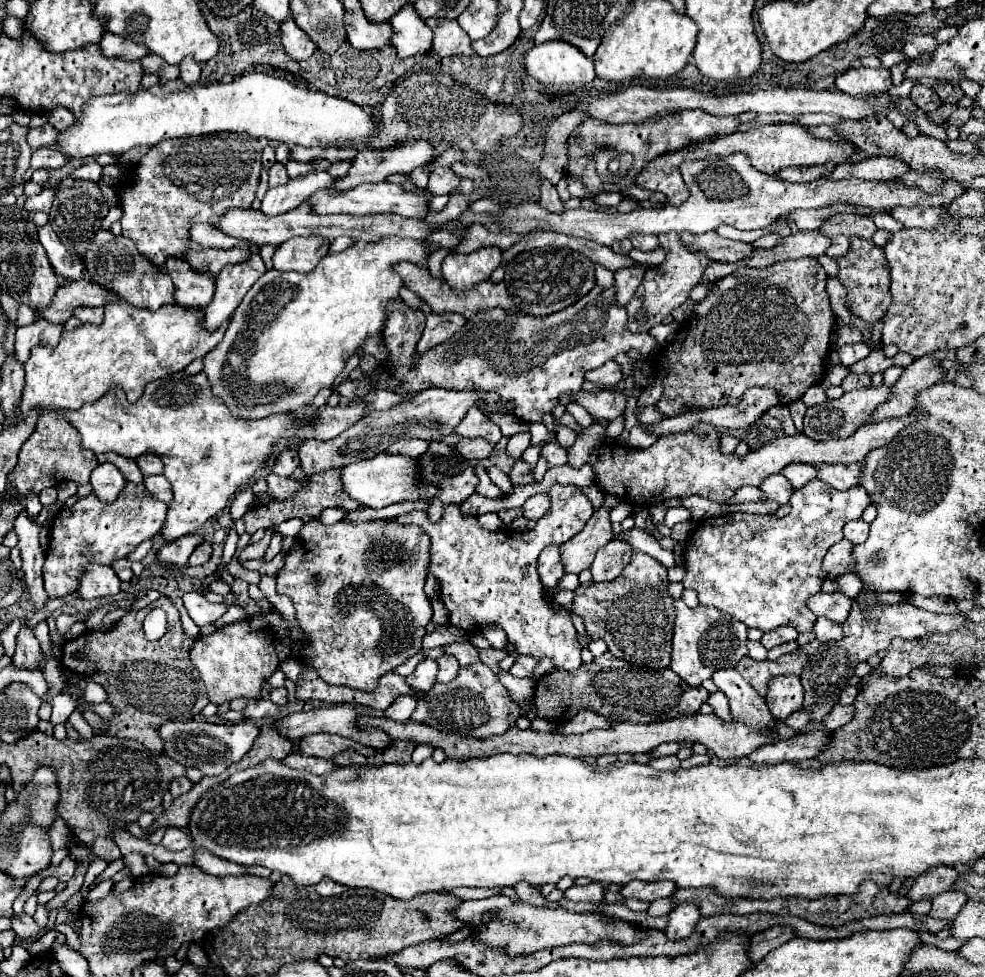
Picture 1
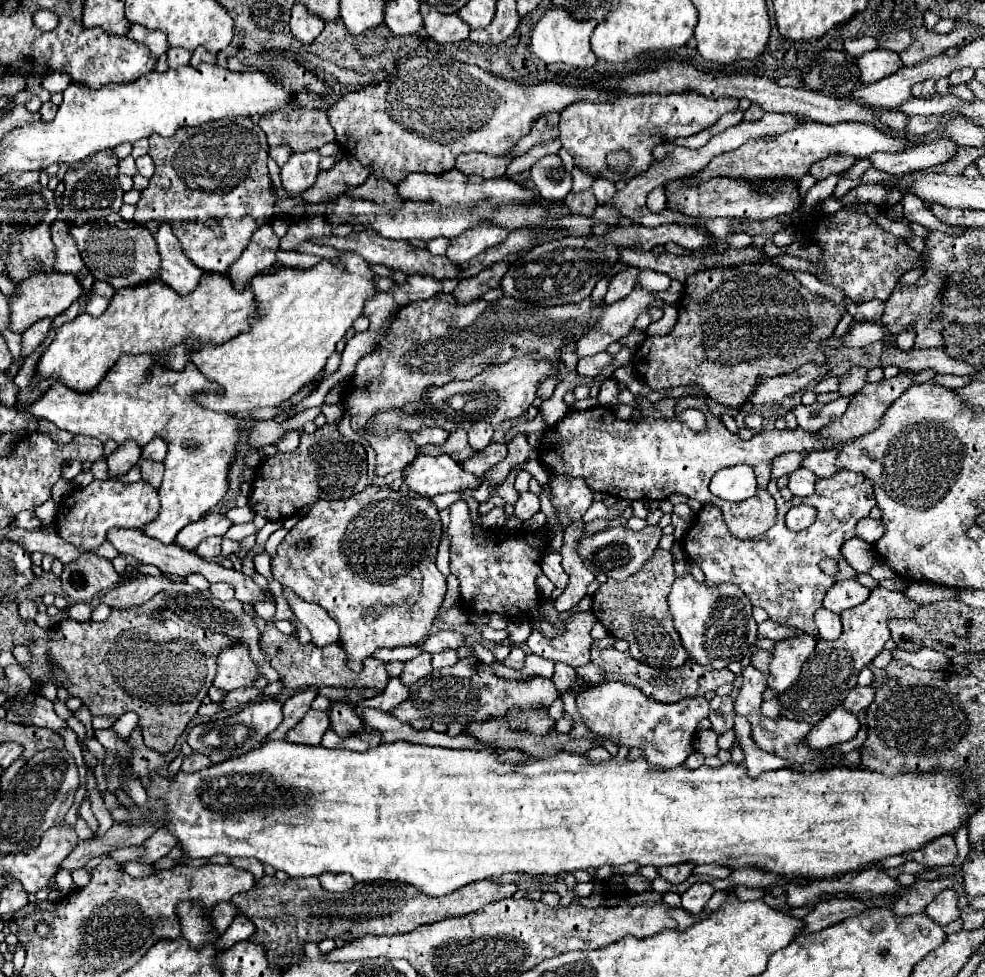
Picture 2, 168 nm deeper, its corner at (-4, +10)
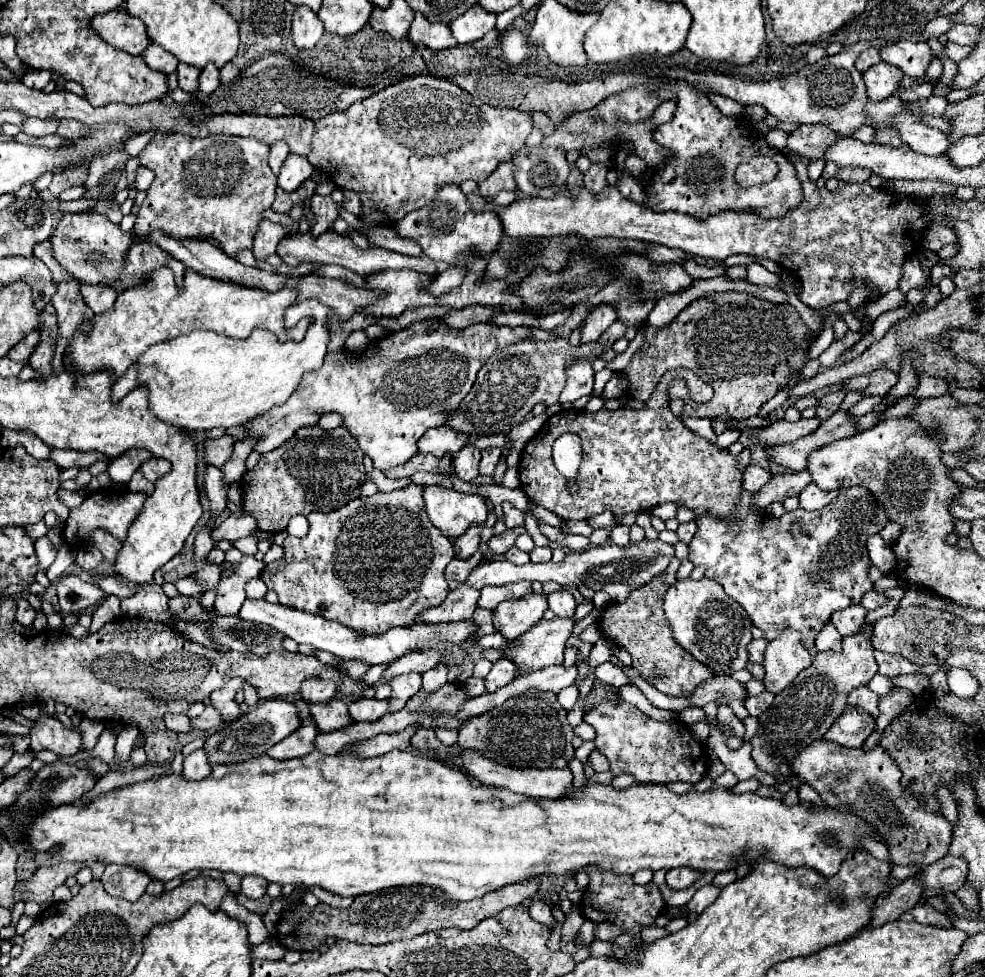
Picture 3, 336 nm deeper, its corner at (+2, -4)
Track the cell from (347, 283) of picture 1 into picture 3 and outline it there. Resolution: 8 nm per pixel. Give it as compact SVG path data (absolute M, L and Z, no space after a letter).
M304 300L286 310L286 326L294 326L302 316L314 316L314 322L308 326L304 340L300 342L284 342L280 344L272 332L254 329L248 338L236 340L220 336L212 330L192 330L190 334L172 338L168 342L160 342L150 346L138 360L138 384L148 388L148 404L152 414L178 426L182 430L210 430L210 428L232 428L242 426L252 420L256 414L268 412L272 406L286 402L286 398L296 390L300 378L308 370L318 370L322 366L322 358L326 354L326 346L330 340L330 308L320 304L318 300Z

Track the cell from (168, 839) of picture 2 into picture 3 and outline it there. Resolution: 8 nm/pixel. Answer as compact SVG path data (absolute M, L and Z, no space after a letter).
M112 864L112 866L106 866L100 882L104 884L104 890L110 896L136 902L144 894L150 878L146 874L136 874L136 870L128 866Z

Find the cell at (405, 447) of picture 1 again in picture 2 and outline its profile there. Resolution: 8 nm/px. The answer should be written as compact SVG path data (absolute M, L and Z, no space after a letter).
M422 428L418 432L412 432L410 438L416 442L416 446L426 446L426 444L442 444L446 440L448 432L442 428Z

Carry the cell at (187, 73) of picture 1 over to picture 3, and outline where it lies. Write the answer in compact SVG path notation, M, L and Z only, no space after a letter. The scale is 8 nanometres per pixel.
M208 64L208 66L202 70L202 74L200 74L200 86L198 86L198 88L200 88L204 94L212 94L212 92L218 88L218 84L220 84L220 72L218 72L216 66Z

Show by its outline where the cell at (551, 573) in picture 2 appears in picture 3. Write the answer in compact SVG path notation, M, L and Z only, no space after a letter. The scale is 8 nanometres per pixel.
M564 588L554 592L554 594L550 594L548 596L548 604L550 604L550 610L560 618L572 618L574 612L576 612L576 600Z

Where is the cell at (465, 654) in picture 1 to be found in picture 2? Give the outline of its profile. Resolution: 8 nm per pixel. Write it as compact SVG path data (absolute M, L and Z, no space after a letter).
M438 630L436 634L430 634L424 642L422 642L422 650L436 654L442 650L458 650L464 646L464 636L460 632L454 630Z

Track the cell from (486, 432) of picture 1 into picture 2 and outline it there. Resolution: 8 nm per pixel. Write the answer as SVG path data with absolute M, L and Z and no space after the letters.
M476 422L470 426L468 430L468 440L470 440L470 446L474 446L476 450L482 450L486 448L490 442L492 442L492 436L494 436L494 426L488 424L488 422Z

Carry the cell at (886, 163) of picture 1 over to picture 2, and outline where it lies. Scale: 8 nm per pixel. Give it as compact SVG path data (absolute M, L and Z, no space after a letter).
M940 138L934 144L914 146L904 152L874 152L866 160L870 160L872 166L882 172L900 174L900 172L928 170L936 164L950 160L954 154L956 154L956 144L952 140Z

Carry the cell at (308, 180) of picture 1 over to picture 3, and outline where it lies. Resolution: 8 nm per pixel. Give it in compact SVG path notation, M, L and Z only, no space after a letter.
M288 154L288 158L282 164L282 170L278 174L278 186L286 192L294 192L304 180L312 176L314 168L312 164L298 154Z

